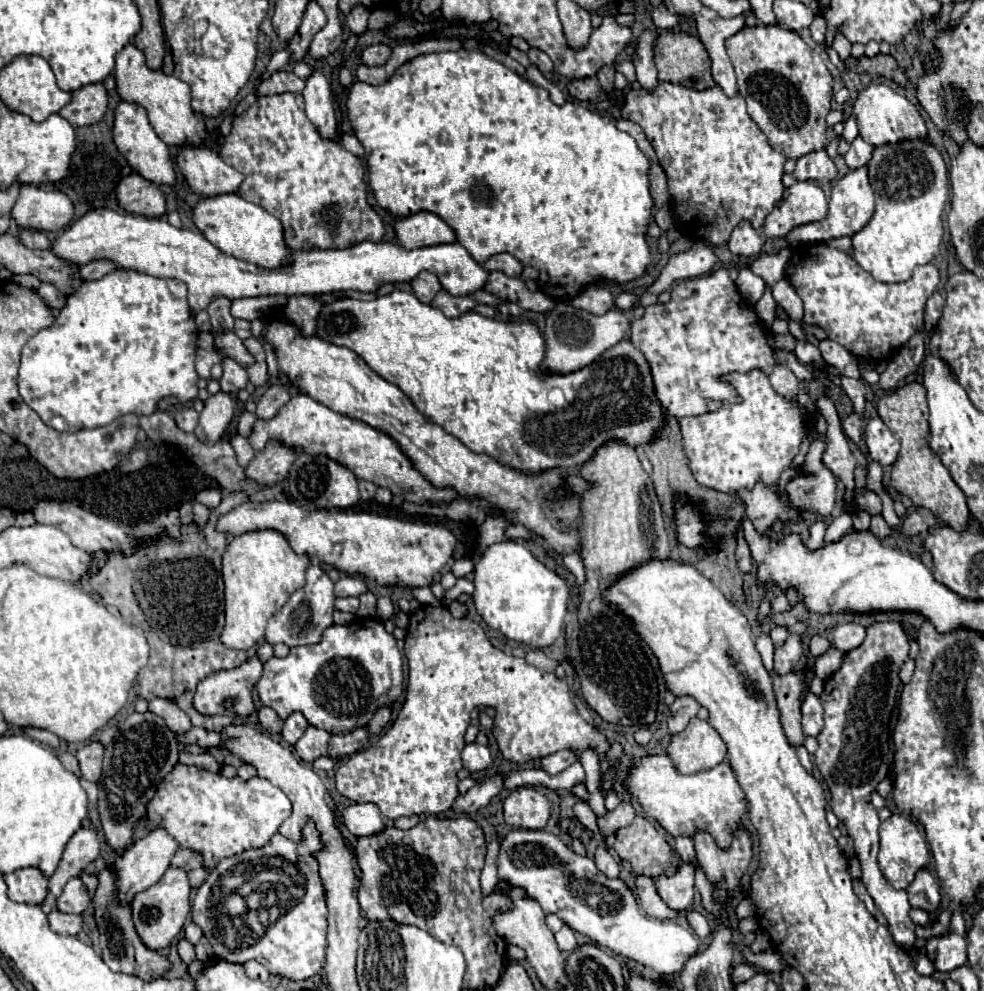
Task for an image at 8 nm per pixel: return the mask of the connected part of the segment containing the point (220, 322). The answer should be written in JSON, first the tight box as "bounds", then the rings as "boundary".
{"bounds":[208,296,234,334],"boundary":[[[218,296],[218,300],[210,302],[208,316],[210,316],[210,324],[212,324],[212,334],[220,334],[220,332],[228,332],[234,328],[234,318],[230,314],[230,306],[232,302],[226,300],[224,296]]]}

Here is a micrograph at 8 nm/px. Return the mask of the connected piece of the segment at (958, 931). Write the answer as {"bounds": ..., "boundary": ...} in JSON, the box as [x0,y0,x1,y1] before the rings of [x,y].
{"bounds":[926,912,966,972],"boundary":[[[960,912],[952,916],[948,936],[930,938],[926,942],[926,956],[938,972],[952,972],[966,964],[966,922]]]}

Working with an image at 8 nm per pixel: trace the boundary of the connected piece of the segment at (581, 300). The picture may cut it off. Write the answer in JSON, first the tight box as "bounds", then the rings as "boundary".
{"bounds":[570,286,614,314],"boundary":[[[588,286],[582,294],[578,294],[572,302],[570,302],[574,308],[580,308],[580,310],[586,310],[590,314],[606,314],[608,310],[614,308],[614,298],[612,294],[606,290],[606,288],[600,288],[600,286]]]}

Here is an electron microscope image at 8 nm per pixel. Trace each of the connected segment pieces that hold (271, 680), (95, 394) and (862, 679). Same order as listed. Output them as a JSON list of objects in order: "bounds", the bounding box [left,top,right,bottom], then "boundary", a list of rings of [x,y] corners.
[{"bounds":[256,618,404,734],"boundary":[[[356,618],[348,626],[330,626],[324,632],[320,644],[290,648],[286,658],[270,658],[264,662],[264,674],[256,684],[256,692],[264,706],[274,708],[280,718],[300,710],[306,720],[330,734],[346,734],[356,728],[364,728],[378,708],[394,704],[404,688],[402,678],[402,654],[396,646],[396,638],[384,630],[378,618]]]},{"bounds":[18,270,198,432],"boundary":[[[112,270],[110,274],[106,274],[100,280],[90,280],[84,282],[78,292],[70,294],[66,298],[64,308],[60,310],[58,318],[54,320],[54,324],[50,324],[48,328],[40,330],[36,336],[32,336],[24,350],[22,350],[22,364],[20,364],[20,376],[18,376],[18,388],[20,388],[20,396],[22,400],[40,416],[40,420],[48,426],[52,426],[54,430],[60,432],[78,432],[82,428],[100,428],[110,424],[112,420],[116,420],[118,416],[124,414],[138,414],[138,416],[150,416],[158,402],[166,396],[174,396],[180,404],[192,402],[198,396],[198,374],[194,368],[194,356],[196,356],[196,340],[198,340],[198,330],[196,330],[196,322],[194,322],[194,314],[190,312],[188,300],[186,300],[186,284],[182,284],[180,280],[164,280],[164,278],[154,278],[154,276],[144,276],[132,270]]]},{"bounds":[814,622,916,950],"boundary":[[[874,622],[872,626],[868,626],[868,634],[866,634],[864,644],[846,652],[840,670],[836,670],[824,682],[824,692],[820,696],[822,706],[824,706],[824,728],[818,734],[818,750],[814,752],[816,766],[818,766],[820,774],[824,776],[828,790],[830,790],[830,796],[832,796],[832,800],[830,800],[832,812],[838,816],[838,820],[844,822],[848,836],[854,840],[856,856],[862,864],[862,882],[866,884],[868,894],[874,898],[880,912],[886,916],[888,926],[890,926],[890,934],[894,936],[896,944],[902,946],[904,950],[910,950],[916,942],[916,934],[914,934],[916,926],[908,914],[912,906],[908,902],[906,892],[892,888],[878,868],[876,854],[878,854],[880,818],[878,818],[878,810],[870,804],[870,794],[876,790],[878,782],[882,782],[886,778],[888,768],[894,760],[894,754],[890,750],[890,714],[896,706],[896,698],[898,698],[898,690],[900,690],[898,674],[900,674],[902,664],[908,658],[908,650],[910,650],[908,638],[906,638],[906,632],[900,622]]]}]

